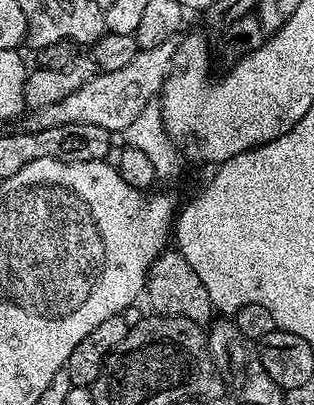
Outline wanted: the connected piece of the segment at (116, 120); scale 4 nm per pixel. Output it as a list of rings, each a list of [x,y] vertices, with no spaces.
[[[172,40],[157,48],[138,49],[127,68],[119,68],[116,72],[99,72],[87,80],[83,88],[59,100],[59,104],[47,104],[47,108],[29,110],[23,118],[24,129],[43,132],[43,128],[55,128],[63,124],[99,124],[99,128],[110,132],[124,131],[129,124],[134,123],[135,116],[162,93],[177,48],[178,43]]]

